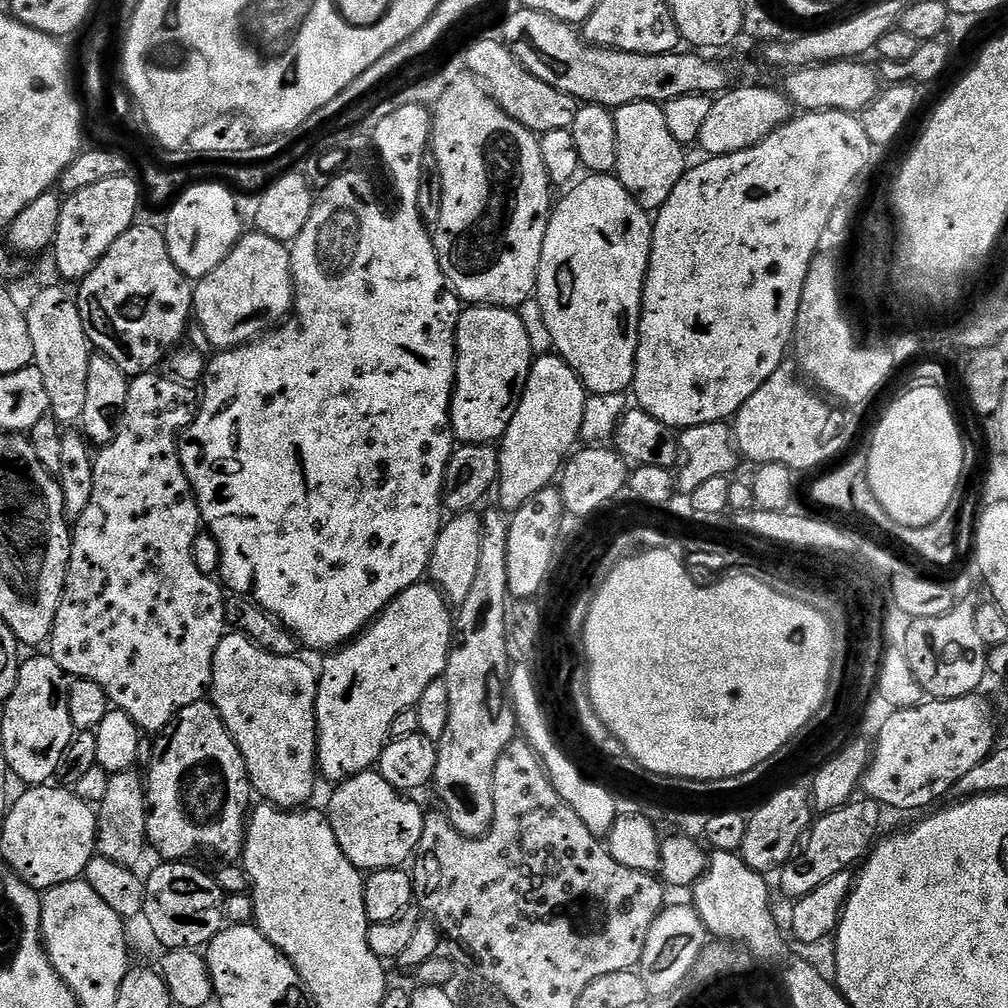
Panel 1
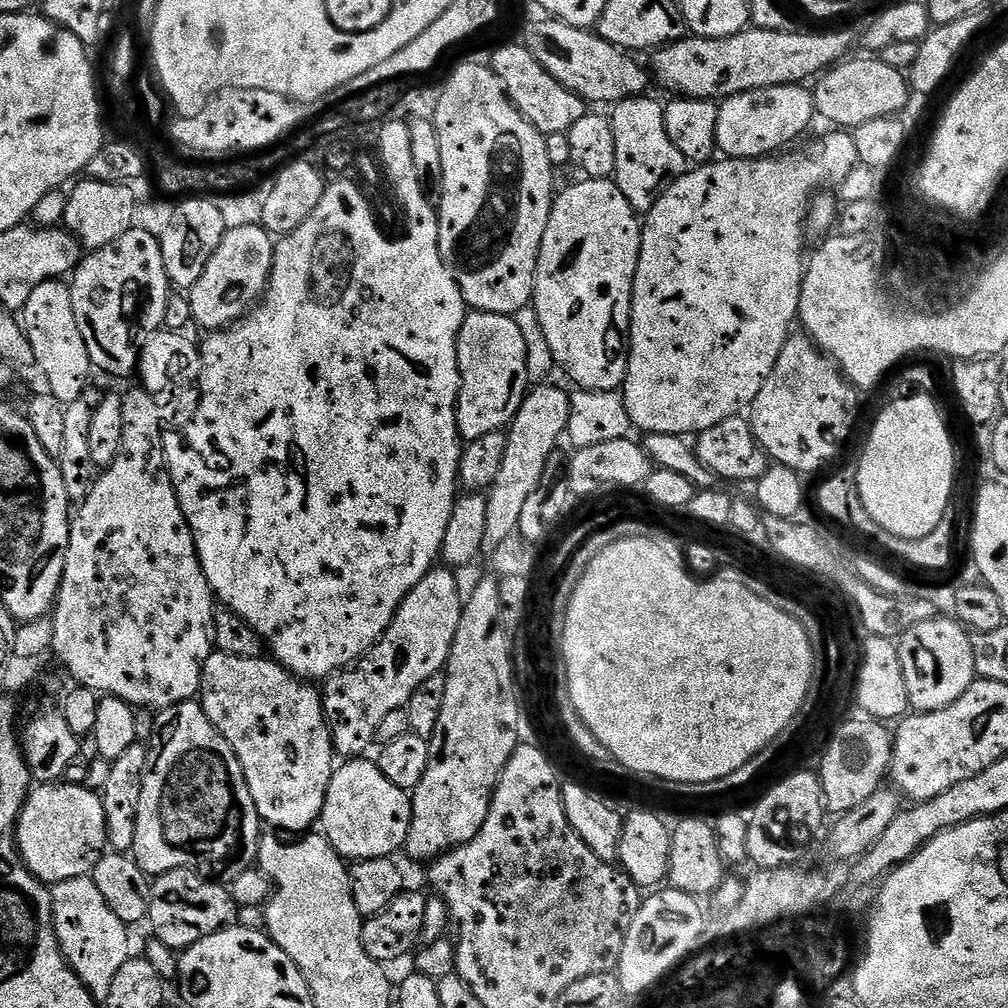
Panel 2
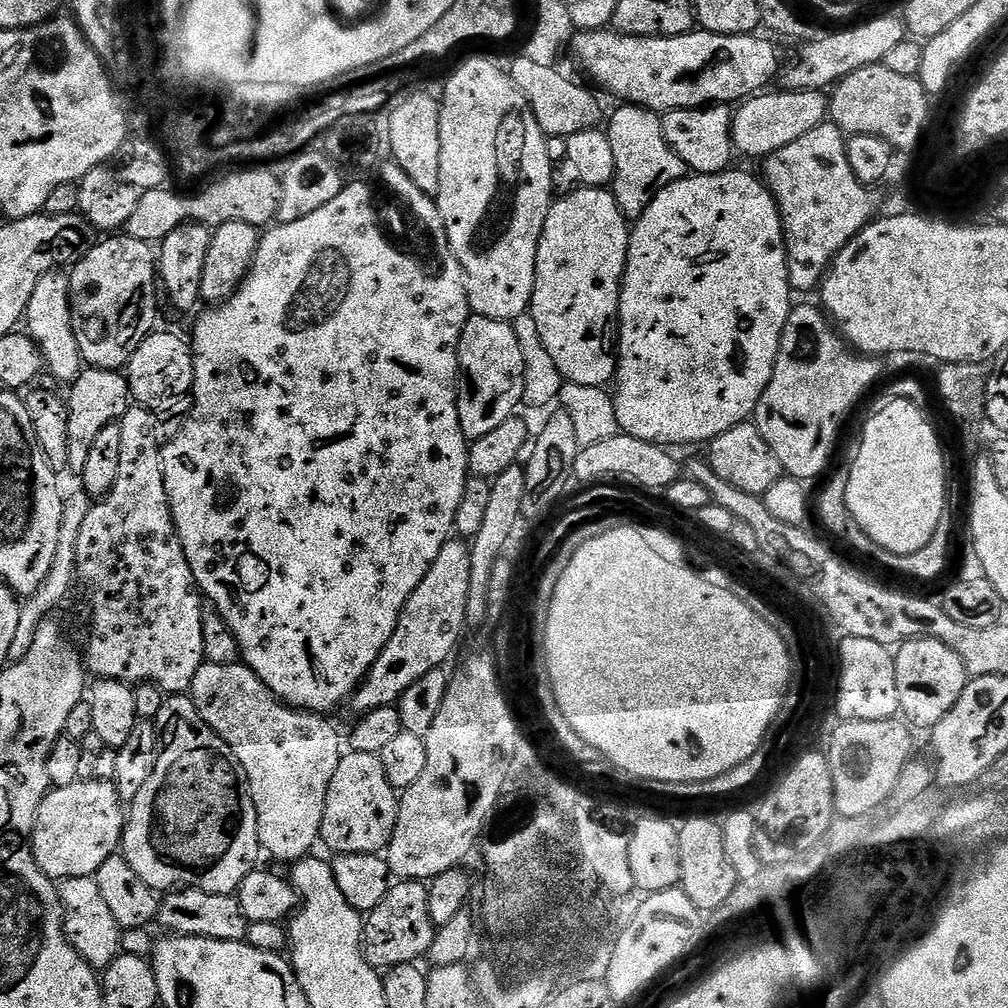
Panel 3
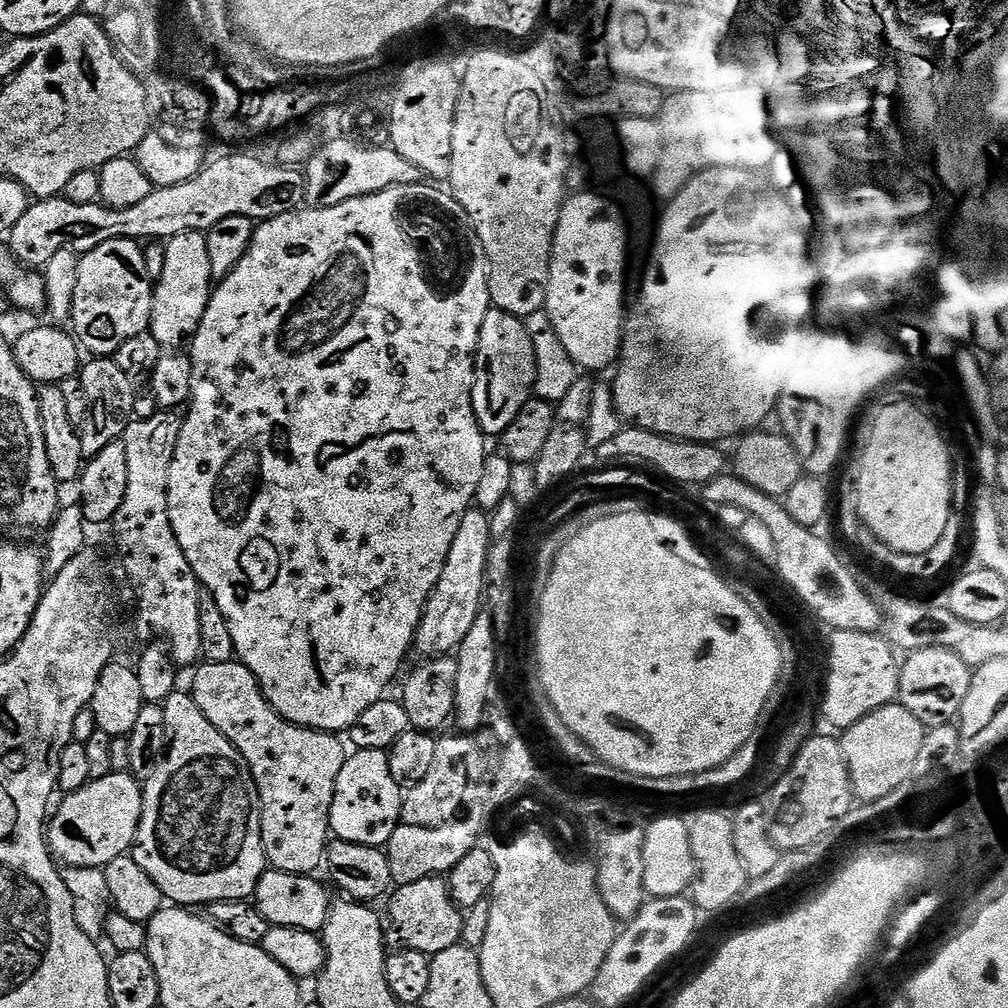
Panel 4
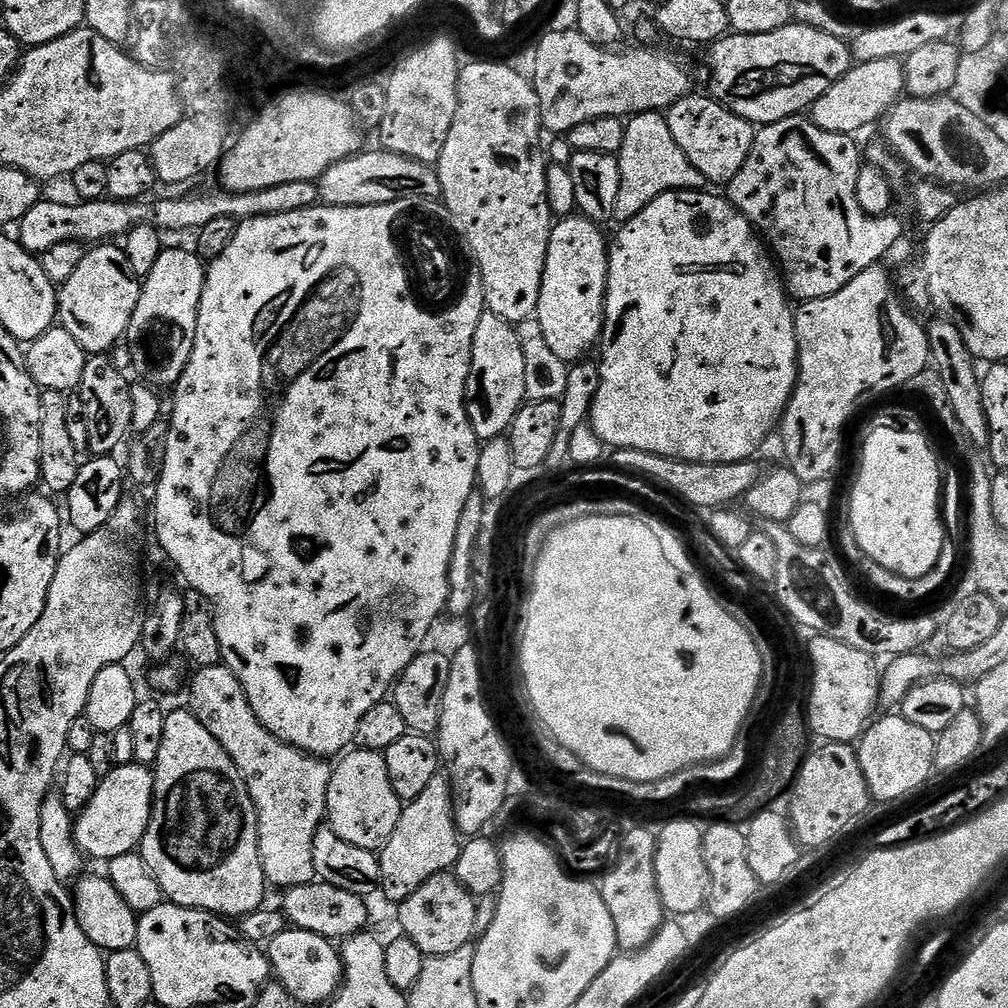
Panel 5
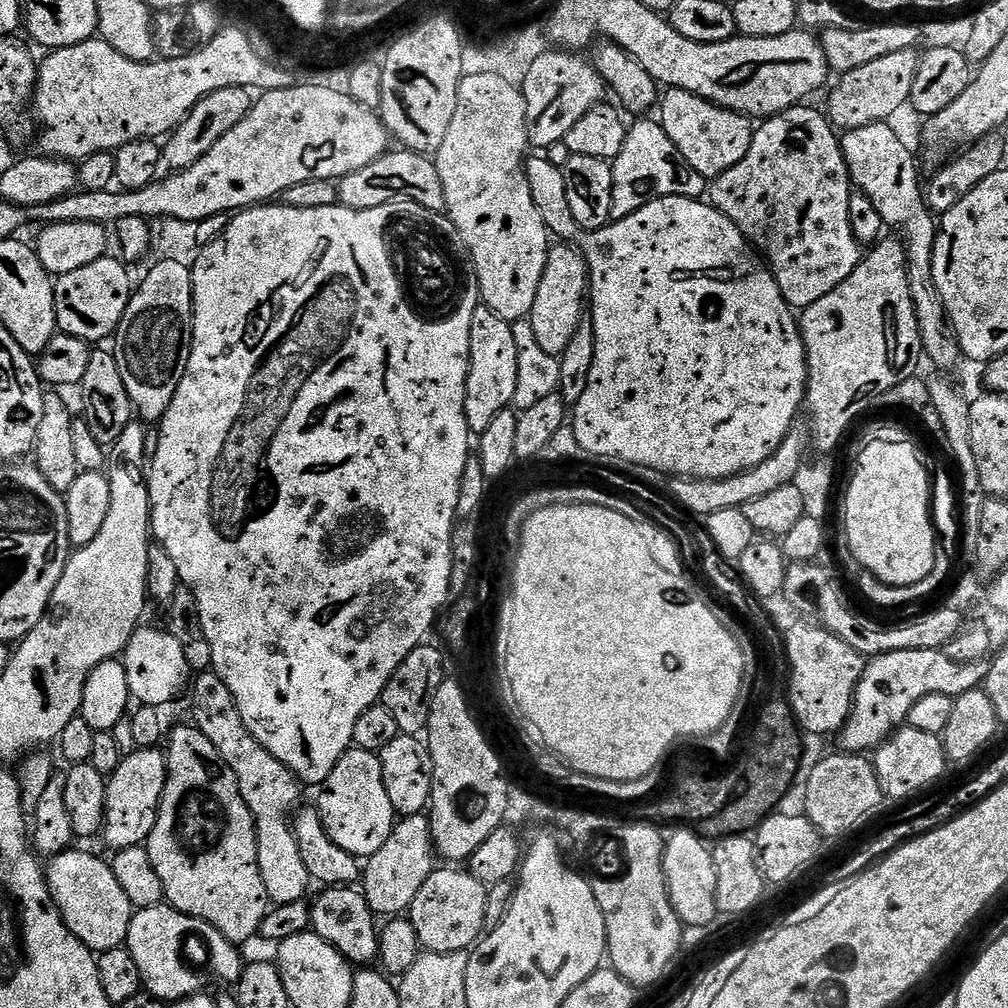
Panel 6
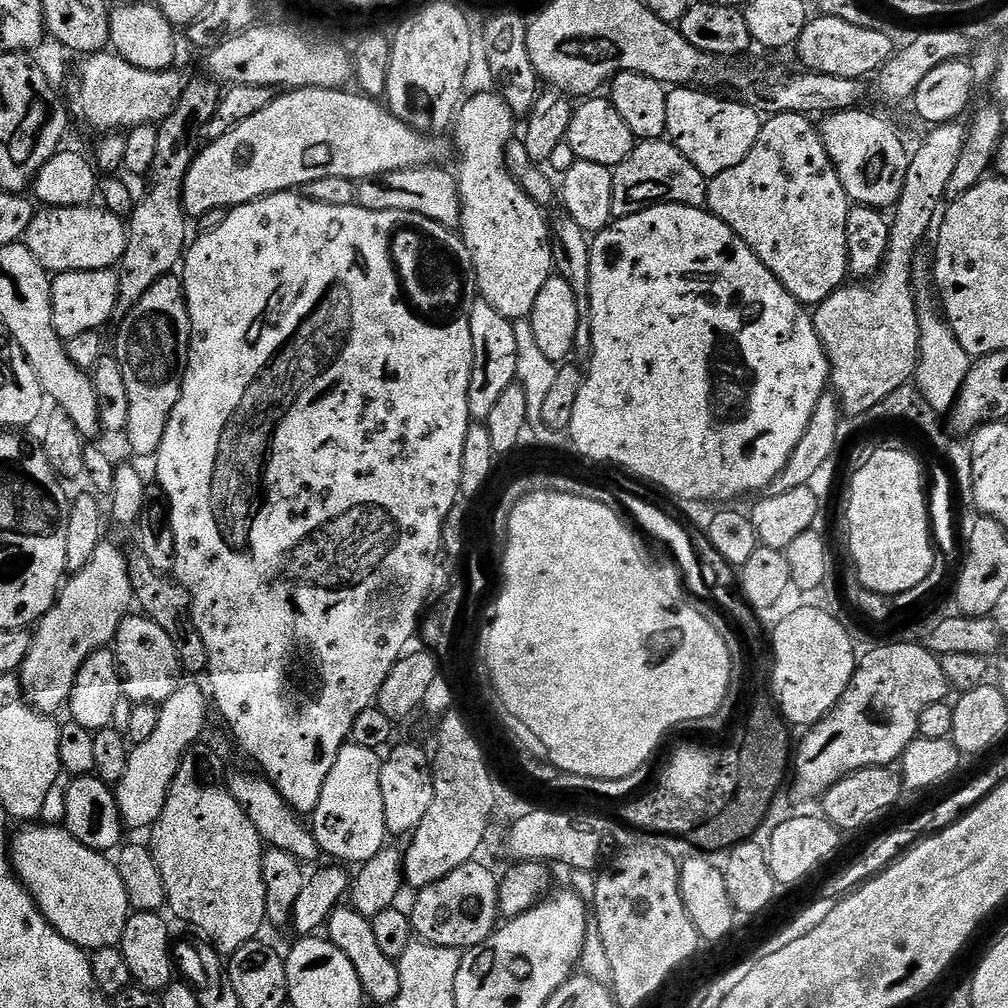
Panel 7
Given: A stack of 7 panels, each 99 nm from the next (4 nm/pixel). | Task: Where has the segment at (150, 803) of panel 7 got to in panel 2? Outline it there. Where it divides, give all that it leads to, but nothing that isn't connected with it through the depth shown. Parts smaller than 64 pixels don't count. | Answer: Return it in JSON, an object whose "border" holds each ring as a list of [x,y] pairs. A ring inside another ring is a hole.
{"border":[[[53,782],[33,787],[16,821],[16,847],[20,850],[20,857],[25,866],[49,886],[66,882],[67,879],[88,876],[93,866],[99,862],[107,842],[106,814],[102,810],[100,792],[82,784]]]}

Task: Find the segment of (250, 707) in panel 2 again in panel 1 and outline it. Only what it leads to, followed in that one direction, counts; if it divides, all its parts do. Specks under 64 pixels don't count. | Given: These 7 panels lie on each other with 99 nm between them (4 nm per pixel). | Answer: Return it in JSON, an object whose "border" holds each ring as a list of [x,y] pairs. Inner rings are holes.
{"border":[[[235,630],[229,631],[214,650],[214,670],[210,703],[216,707],[230,738],[246,762],[248,778],[255,795],[277,808],[300,810],[312,796],[318,781],[316,763],[316,682],[317,669],[311,668],[299,655],[270,654]]]}

